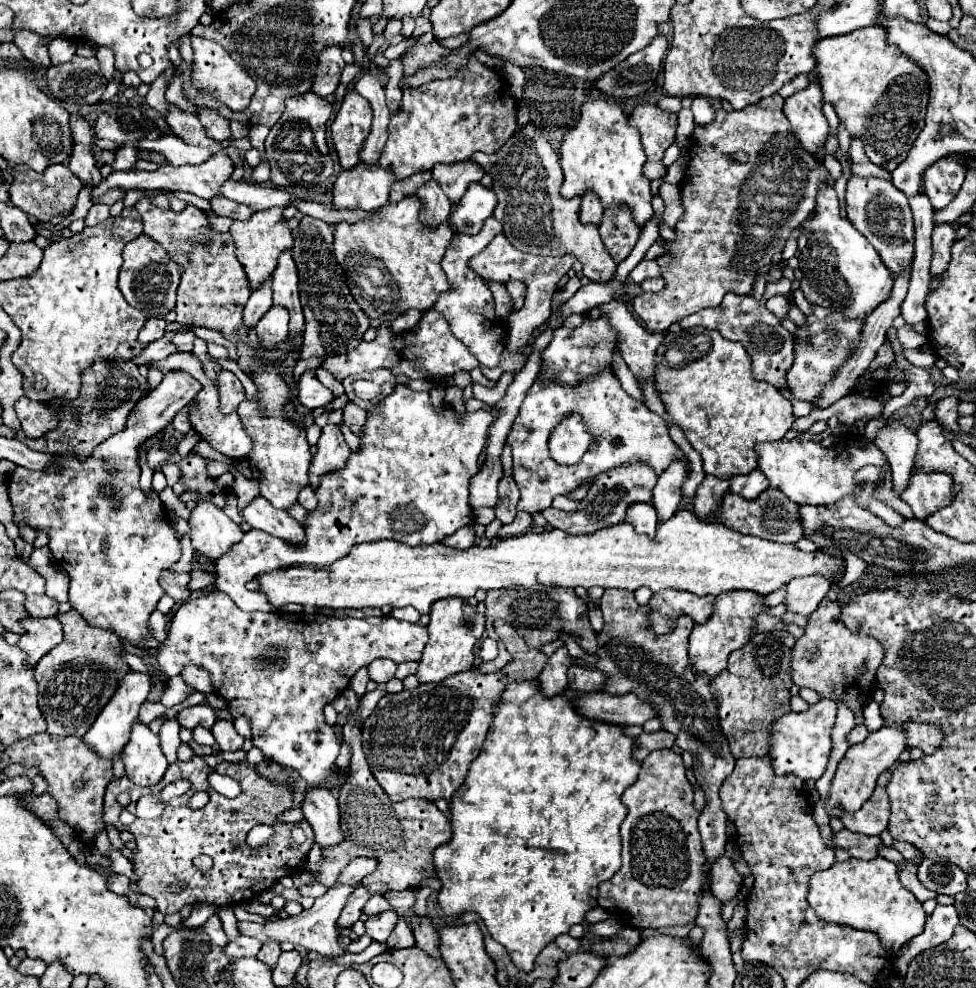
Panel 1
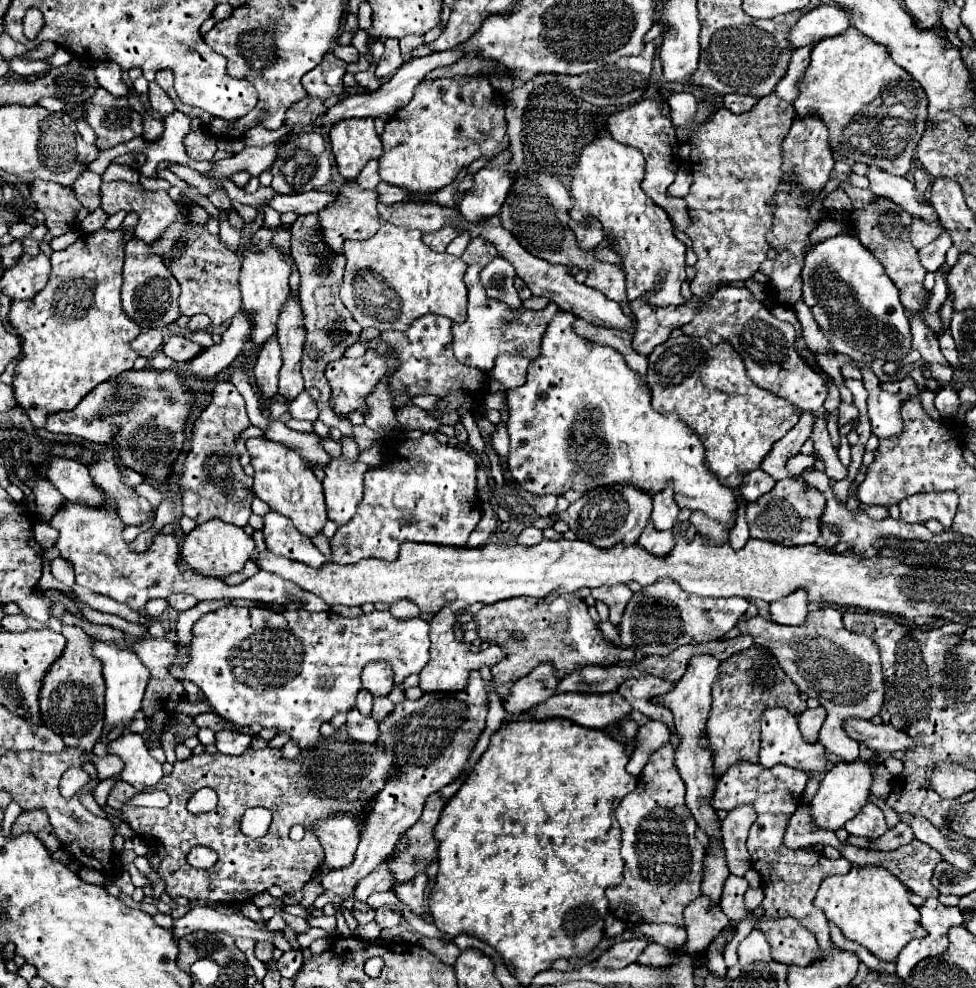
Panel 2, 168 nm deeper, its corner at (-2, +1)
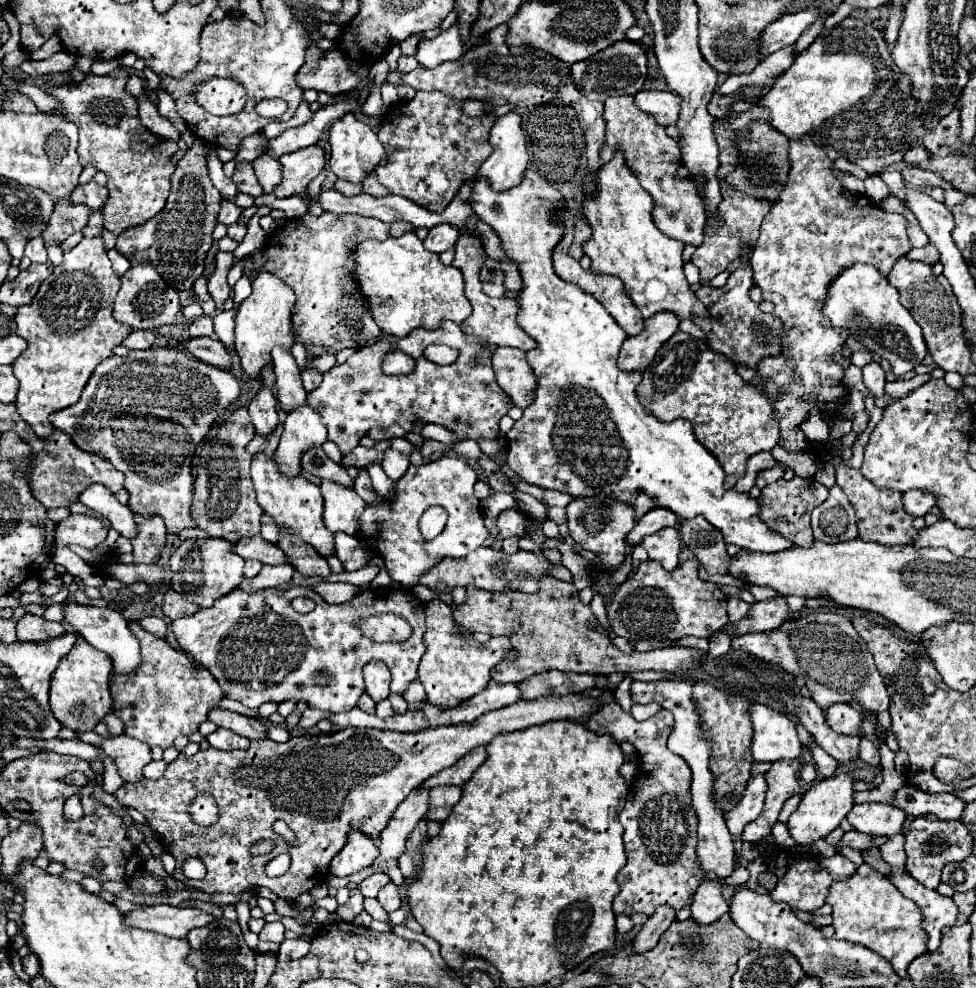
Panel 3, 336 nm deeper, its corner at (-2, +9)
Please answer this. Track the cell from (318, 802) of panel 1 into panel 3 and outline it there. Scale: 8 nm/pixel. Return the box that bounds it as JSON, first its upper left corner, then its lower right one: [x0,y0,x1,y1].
[330,829,378,877]

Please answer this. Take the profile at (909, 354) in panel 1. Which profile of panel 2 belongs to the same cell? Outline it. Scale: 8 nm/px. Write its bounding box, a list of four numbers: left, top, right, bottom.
[822,331,902,439]

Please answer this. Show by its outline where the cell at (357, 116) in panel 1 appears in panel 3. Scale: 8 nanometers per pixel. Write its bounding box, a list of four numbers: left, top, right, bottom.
[330,113,386,183]

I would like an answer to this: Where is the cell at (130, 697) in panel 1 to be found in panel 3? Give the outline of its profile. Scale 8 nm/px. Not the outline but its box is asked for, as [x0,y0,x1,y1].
[64,603,142,675]

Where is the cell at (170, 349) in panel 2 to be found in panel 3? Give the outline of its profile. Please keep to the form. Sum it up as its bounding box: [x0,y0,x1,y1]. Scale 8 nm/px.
[180,337,230,369]

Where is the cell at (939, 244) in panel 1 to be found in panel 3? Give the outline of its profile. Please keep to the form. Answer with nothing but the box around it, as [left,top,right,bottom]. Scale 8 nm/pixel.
[886,373,932,399]

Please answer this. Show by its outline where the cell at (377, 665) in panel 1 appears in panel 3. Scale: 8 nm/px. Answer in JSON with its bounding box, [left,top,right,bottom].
[364,661,390,703]

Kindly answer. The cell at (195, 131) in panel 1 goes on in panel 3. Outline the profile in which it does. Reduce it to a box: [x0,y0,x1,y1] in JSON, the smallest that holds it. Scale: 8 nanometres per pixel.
[116,139,222,291]

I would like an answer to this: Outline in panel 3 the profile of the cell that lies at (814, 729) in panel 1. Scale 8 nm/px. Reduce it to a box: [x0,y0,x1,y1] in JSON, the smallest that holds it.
[750,703,802,761]

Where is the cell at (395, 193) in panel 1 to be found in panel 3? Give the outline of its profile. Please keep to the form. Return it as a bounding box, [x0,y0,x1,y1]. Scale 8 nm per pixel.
[362,175,388,197]

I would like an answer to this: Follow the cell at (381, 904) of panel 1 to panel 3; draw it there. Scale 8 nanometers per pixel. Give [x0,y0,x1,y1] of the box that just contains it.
[336,889,364,921]

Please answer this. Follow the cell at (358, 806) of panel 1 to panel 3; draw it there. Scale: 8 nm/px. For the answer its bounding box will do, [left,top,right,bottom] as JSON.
[424,785,462,823]

